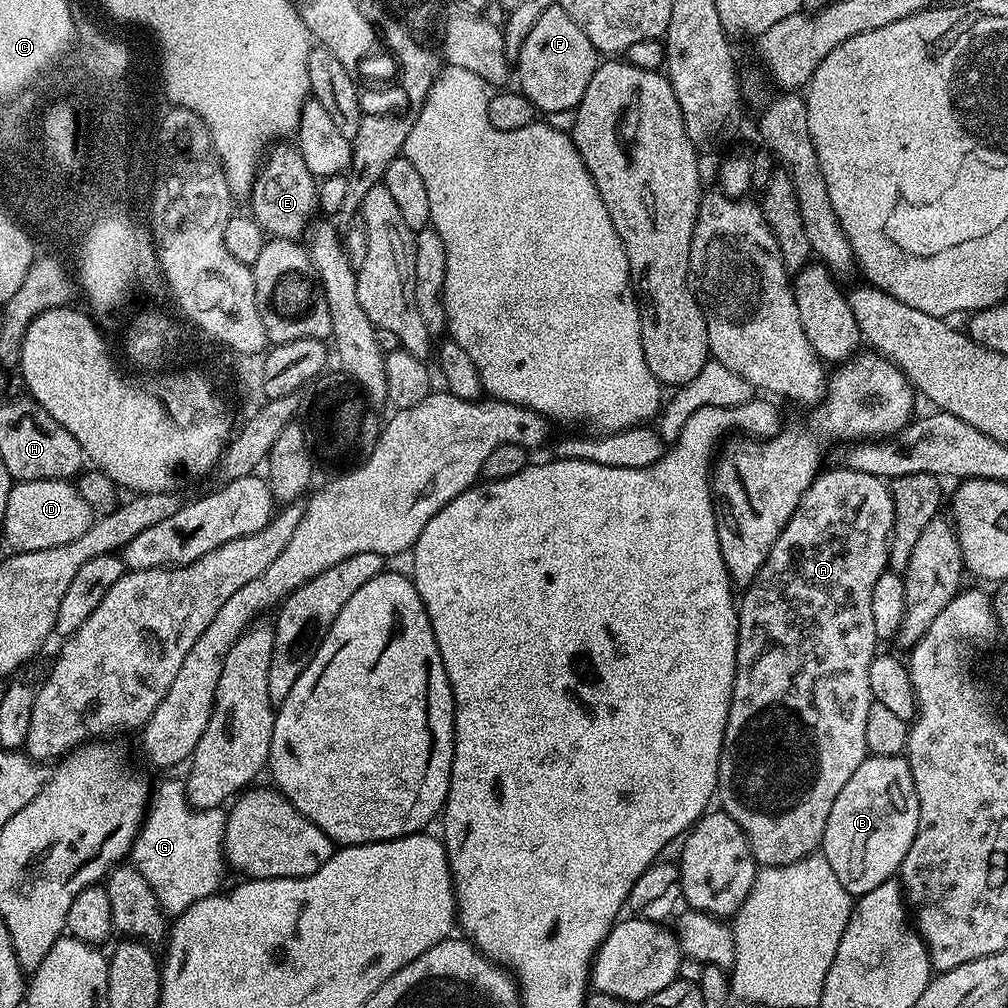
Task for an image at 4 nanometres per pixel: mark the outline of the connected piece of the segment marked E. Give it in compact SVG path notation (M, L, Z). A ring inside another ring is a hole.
M288 142L269 147L262 160L262 168L263 171L252 182L252 219L258 222L260 229L269 237L299 241L313 223L312 211L315 213L318 208L317 178L307 169L300 149L291 143L288 145Z

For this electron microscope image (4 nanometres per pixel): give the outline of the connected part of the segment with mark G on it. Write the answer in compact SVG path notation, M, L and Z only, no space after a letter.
M166 780L153 791L152 801L136 836L130 856L155 892L161 908L172 916L187 910L193 902L213 895L226 869L223 859L227 813L221 808L194 809L187 799L185 783Z

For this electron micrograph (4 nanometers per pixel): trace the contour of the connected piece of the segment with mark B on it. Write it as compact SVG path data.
M903 755L873 756L850 774L850 782L842 786L838 798L834 798L834 806L830 806L830 818L826 818L822 854L834 874L838 874L838 882L846 886L846 890L854 898L865 896L874 886L882 886L882 882L893 879L899 873L902 862L914 842L914 834L918 830L918 790L914 784L914 774L907 759Z

